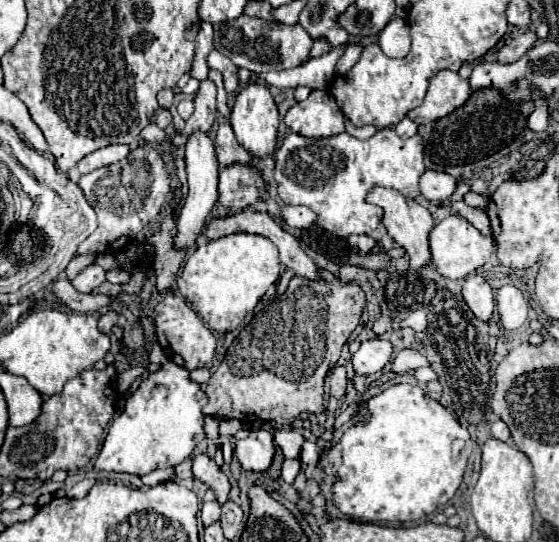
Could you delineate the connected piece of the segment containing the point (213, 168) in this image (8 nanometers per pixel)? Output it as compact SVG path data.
M196 132L186 142L186 172L188 172L190 190L188 190L186 204L184 204L184 208L176 220L176 234L174 234L174 248L176 250L188 250L196 244L196 238L200 236L202 228L210 220L212 208L218 200L218 188L216 188L218 186L218 162L216 162L214 144L212 144L208 134Z

